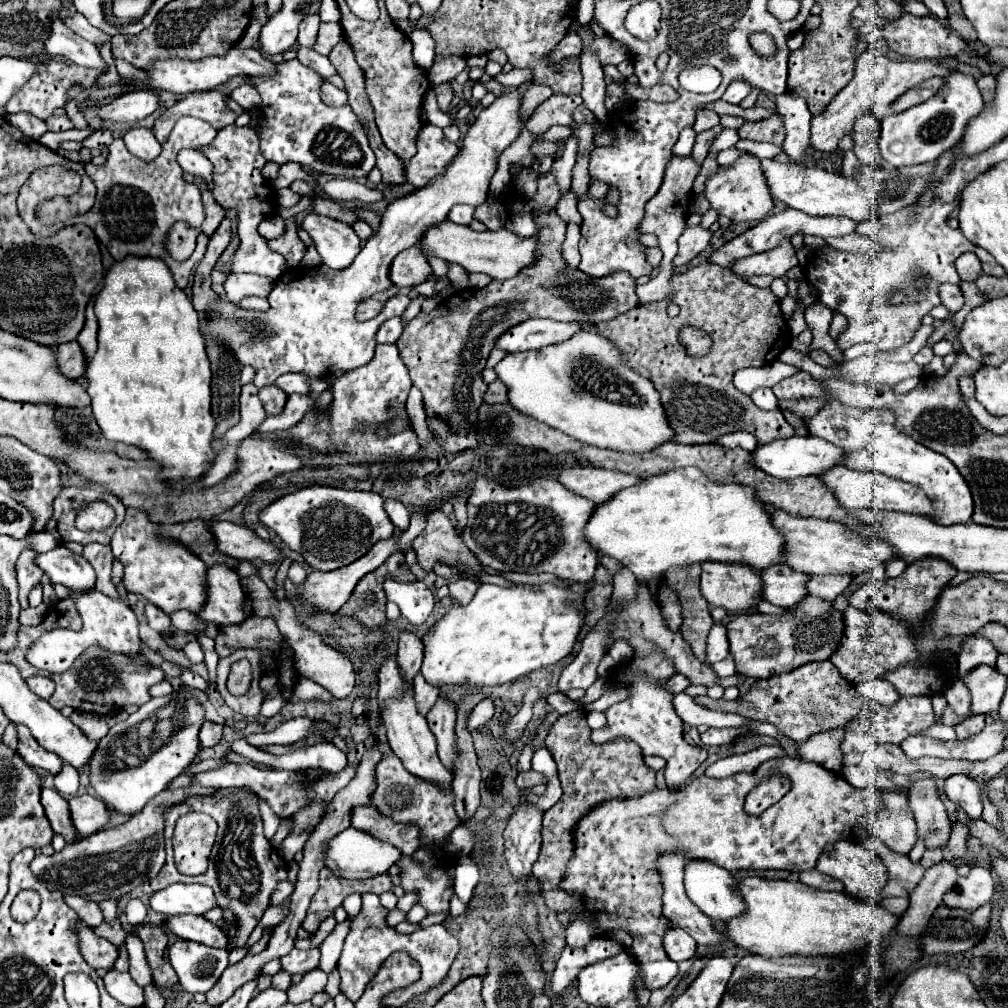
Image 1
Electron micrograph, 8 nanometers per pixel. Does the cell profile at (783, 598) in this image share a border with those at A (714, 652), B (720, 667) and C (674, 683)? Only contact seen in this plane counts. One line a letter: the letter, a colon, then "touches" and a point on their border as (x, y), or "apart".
A: apart
B: apart
C: apart

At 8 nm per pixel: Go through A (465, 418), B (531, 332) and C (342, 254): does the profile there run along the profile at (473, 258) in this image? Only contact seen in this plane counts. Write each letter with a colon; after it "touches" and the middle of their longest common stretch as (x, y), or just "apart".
A: touches (524, 265)
B: apart
C: apart

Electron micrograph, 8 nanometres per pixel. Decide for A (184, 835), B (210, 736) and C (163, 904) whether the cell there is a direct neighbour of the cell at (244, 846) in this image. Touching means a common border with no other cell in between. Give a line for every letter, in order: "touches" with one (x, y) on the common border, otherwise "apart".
A: touches (210, 851)
B: apart
C: touches (190, 883)

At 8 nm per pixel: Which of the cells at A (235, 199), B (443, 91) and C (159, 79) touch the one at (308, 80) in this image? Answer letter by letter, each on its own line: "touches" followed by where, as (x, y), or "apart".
A: touches (260, 149)
B: apart
C: touches (265, 78)

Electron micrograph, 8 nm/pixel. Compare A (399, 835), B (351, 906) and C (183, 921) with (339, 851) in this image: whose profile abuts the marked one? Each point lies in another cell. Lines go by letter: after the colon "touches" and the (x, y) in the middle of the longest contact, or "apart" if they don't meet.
A: touches (377, 838)
B: apart
C: apart

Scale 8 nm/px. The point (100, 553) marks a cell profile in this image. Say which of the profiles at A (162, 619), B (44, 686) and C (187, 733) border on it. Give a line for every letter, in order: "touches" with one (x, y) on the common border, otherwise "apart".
A: apart
B: apart
C: apart

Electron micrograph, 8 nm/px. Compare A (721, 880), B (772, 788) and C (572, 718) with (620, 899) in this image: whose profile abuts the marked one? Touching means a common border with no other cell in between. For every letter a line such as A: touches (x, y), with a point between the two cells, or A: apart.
A: touches (711, 861)
B: touches (770, 805)
C: touches (575, 845)

